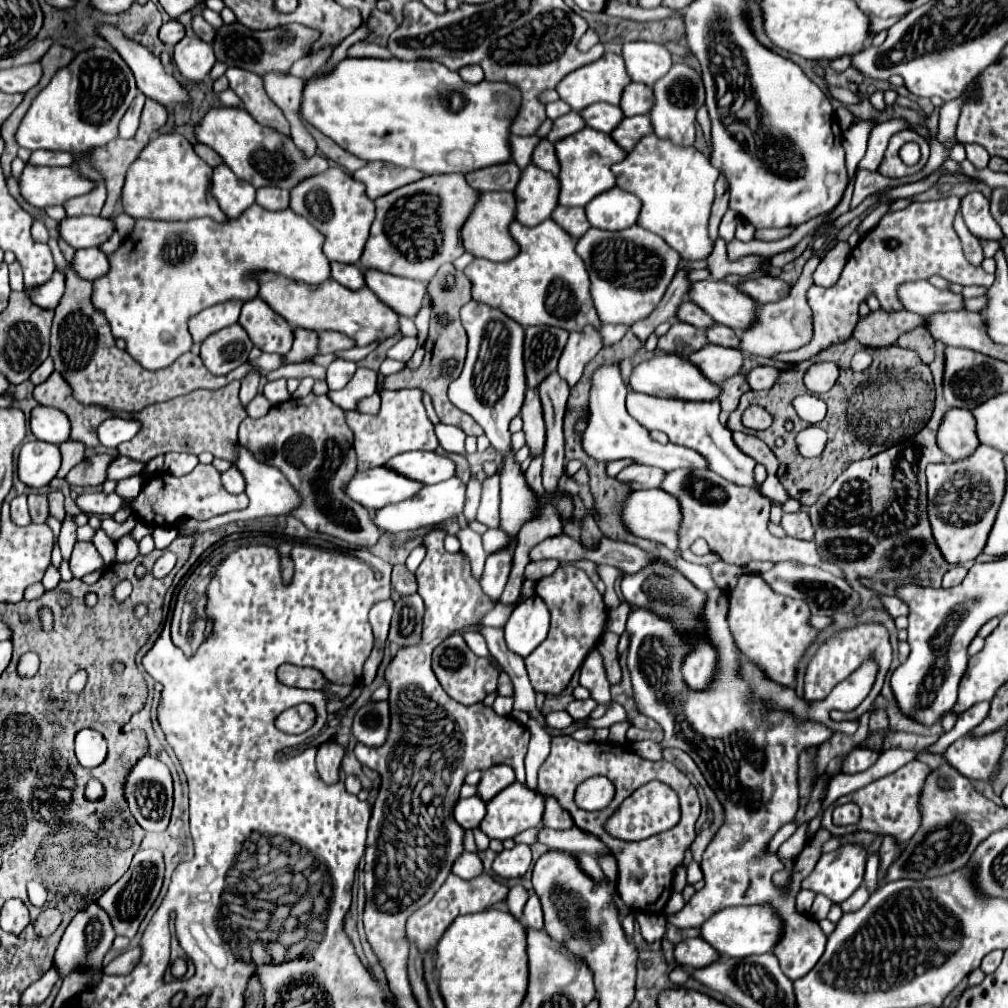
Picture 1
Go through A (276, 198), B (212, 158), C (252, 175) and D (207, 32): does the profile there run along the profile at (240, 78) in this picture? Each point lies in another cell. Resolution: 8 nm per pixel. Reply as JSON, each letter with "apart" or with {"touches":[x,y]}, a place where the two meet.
{"A":"apart","B":"apart","C":{"touches":[263,124]},"D":"apart"}

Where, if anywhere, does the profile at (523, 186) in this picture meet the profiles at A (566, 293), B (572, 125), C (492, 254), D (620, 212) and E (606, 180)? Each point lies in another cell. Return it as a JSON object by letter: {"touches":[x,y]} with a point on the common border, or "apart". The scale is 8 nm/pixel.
{"A":{"touches":[531,226]},"B":"apart","C":{"touches":[516,205]},"D":"apart","E":{"touches":[559,190]}}

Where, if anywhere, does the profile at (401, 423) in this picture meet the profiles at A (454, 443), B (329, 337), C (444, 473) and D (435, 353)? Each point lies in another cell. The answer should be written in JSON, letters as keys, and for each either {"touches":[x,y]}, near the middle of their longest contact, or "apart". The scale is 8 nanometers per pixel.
{"A":{"touches":[436,436]},"B":"apart","C":{"touches":[408,450]},"D":{"touches":[402,388]}}

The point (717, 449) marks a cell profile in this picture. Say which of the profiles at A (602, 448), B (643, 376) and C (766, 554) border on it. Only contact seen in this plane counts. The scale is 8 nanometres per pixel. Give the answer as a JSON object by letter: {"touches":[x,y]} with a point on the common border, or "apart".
{"A":{"touches":[691,449]},"B":{"touches":[674,398]},"C":{"touches":[733,482]}}

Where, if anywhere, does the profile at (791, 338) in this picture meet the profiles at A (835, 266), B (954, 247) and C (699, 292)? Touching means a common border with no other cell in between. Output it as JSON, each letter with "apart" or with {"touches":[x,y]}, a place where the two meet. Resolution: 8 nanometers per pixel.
{"A":{"touches":[814,271]},"B":{"touches":[811,325]},"C":{"touches":[755,320]}}

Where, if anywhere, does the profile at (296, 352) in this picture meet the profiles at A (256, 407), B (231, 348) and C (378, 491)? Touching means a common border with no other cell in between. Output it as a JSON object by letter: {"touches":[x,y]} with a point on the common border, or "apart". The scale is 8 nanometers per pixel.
{"A":"apart","B":"apart","C":"apart"}

